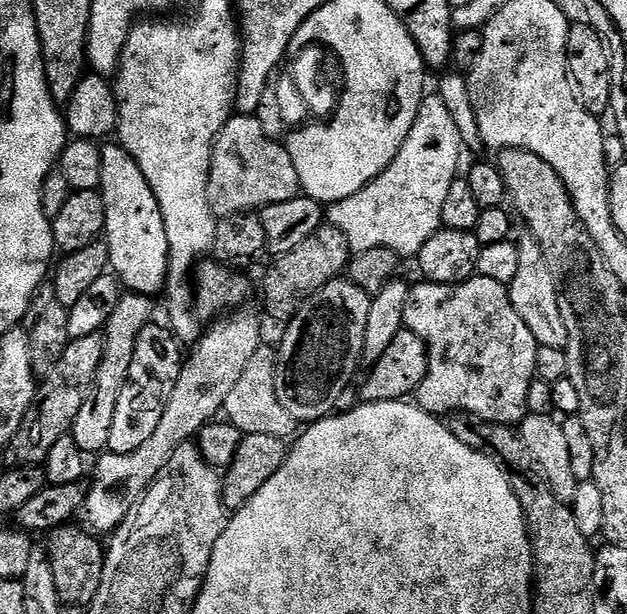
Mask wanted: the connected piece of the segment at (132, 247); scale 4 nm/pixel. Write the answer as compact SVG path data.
M107 145L100 151L102 183L98 191L104 197L110 218L110 249L114 254L114 272L127 292L155 298L156 293L165 292L168 279L170 243L166 243L166 223L162 223L158 199L154 191L150 191L150 183L146 183L142 167L138 167L123 145Z

